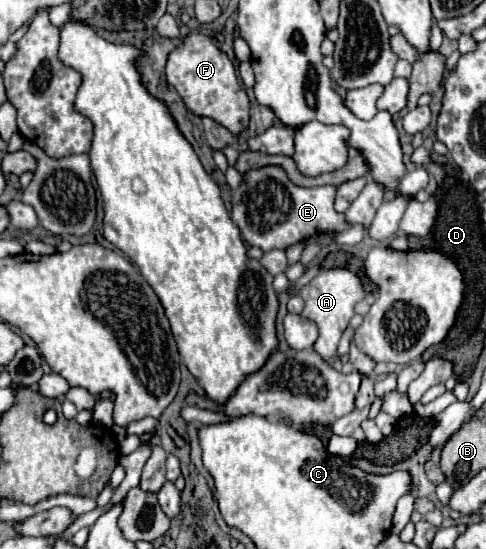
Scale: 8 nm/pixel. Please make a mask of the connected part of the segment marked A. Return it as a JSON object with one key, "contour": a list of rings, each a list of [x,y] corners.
{"contour":[[[331,268],[331,270],[321,270],[307,286],[301,288],[299,296],[305,300],[305,308],[301,312],[301,316],[305,316],[307,320],[315,322],[319,328],[319,338],[313,344],[313,350],[325,360],[333,360],[337,358],[337,346],[341,340],[341,334],[345,332],[345,328],[349,326],[349,320],[353,318],[353,308],[359,300],[365,298],[365,290],[359,282],[359,278],[349,272],[347,268]]]}

